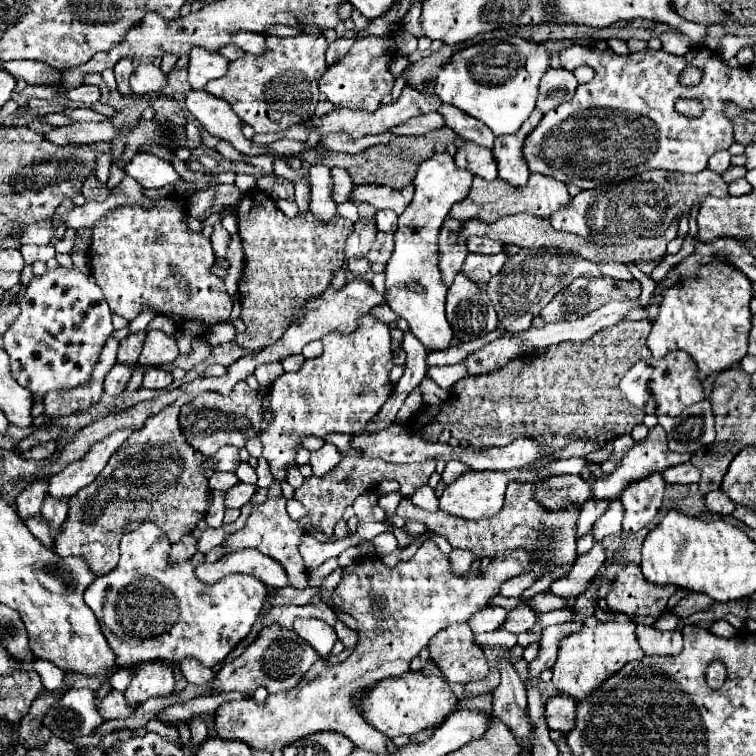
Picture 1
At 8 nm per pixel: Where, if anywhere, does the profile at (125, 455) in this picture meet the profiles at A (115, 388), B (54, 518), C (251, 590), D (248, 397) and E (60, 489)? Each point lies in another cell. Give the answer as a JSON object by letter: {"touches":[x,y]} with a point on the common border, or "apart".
{"A":"apart","B":{"touches":[65,518]},"C":{"touches":[118,557]},"D":{"touches":[183,434]},"E":{"touches":[105,464]}}

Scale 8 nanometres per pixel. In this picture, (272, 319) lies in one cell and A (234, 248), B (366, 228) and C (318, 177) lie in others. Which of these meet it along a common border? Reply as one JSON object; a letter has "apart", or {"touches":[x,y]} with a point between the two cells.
{"A":{"touches":[243,265]},"B":{"touches":[345,243]},"C":{"touches":[320,219]}}

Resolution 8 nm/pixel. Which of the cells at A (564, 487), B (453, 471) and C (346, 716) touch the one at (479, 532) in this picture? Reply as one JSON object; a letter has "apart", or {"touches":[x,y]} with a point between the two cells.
{"A":{"touches":[544,507]},"B":"apart","C":{"touches":[517,548]}}

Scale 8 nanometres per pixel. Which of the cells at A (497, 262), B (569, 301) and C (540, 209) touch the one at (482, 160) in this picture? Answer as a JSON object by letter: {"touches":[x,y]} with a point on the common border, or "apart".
{"A":"apart","B":"apart","C":{"touches":[485,178]}}

